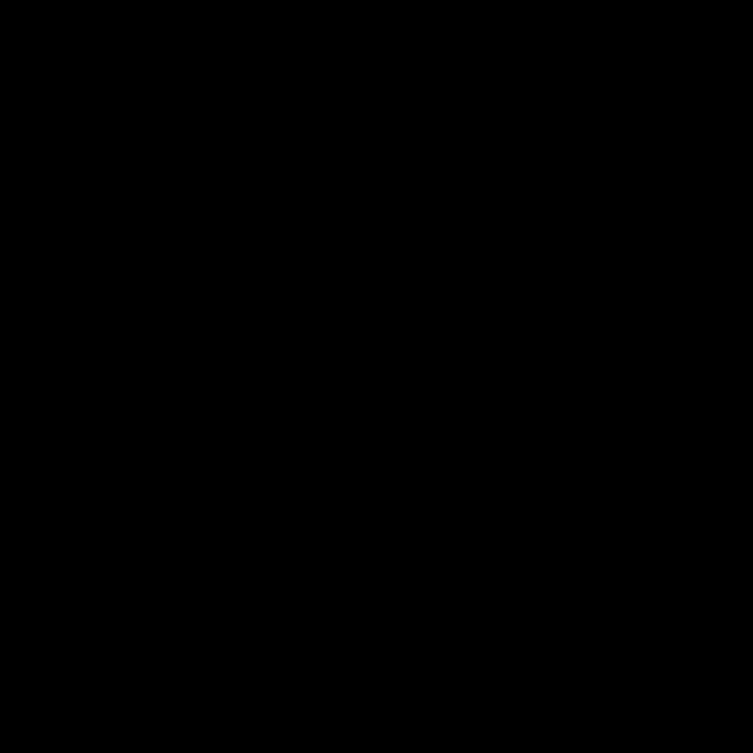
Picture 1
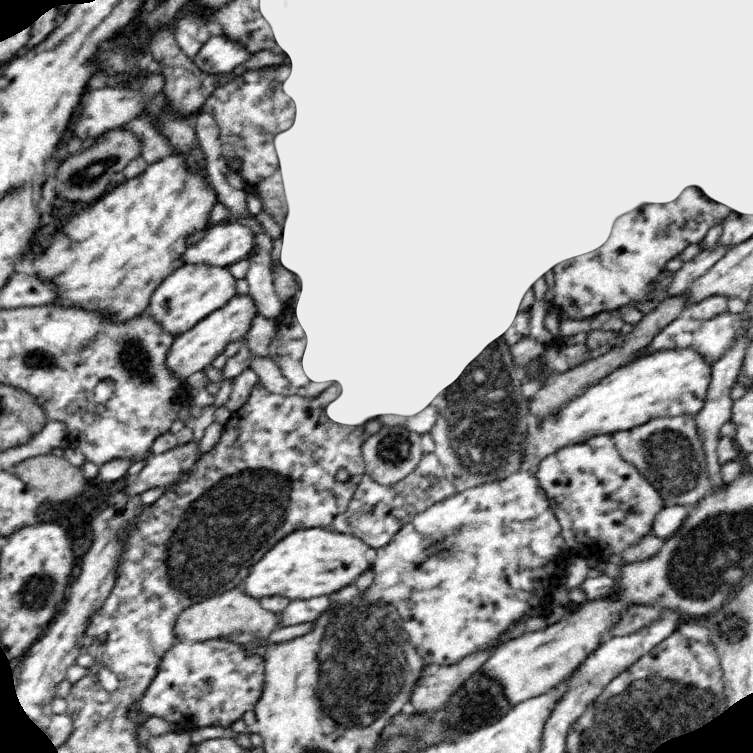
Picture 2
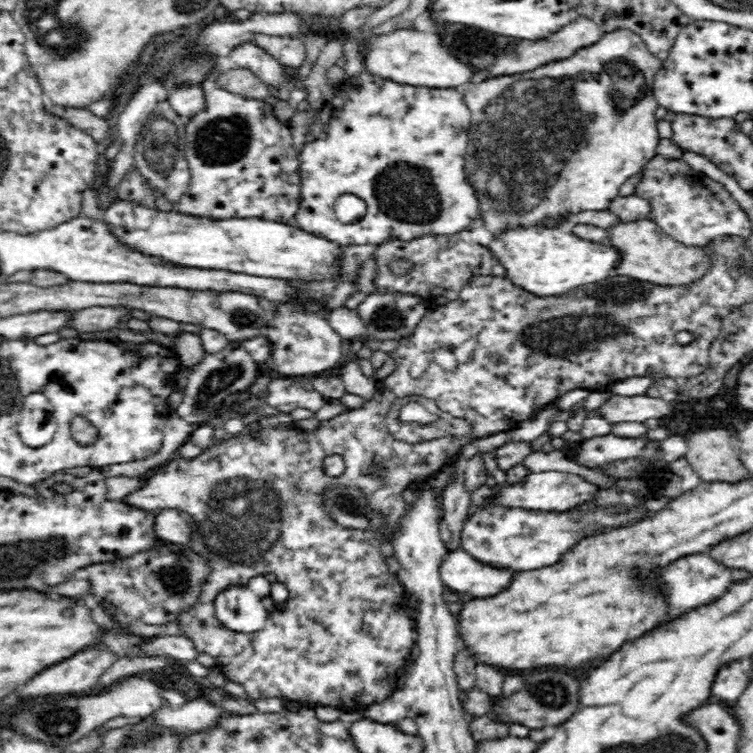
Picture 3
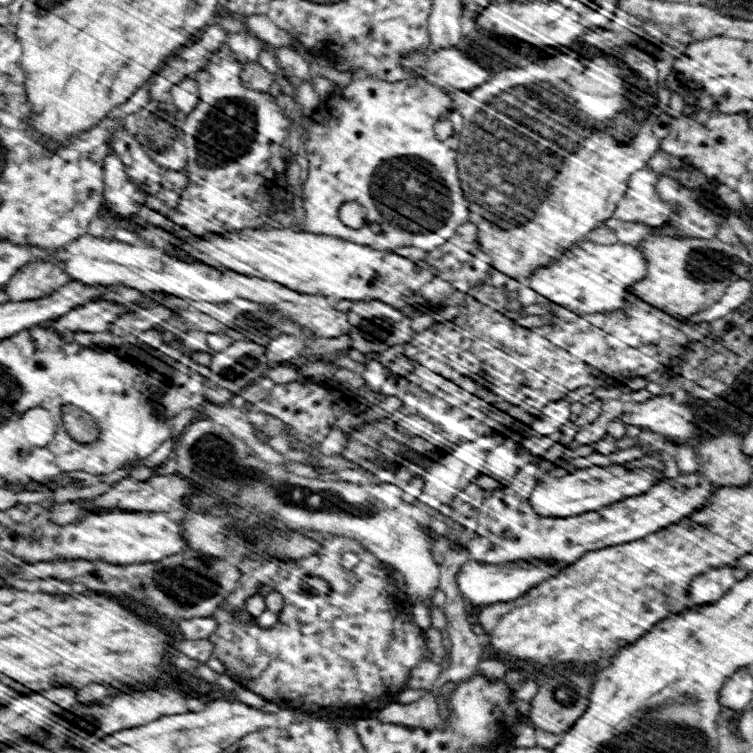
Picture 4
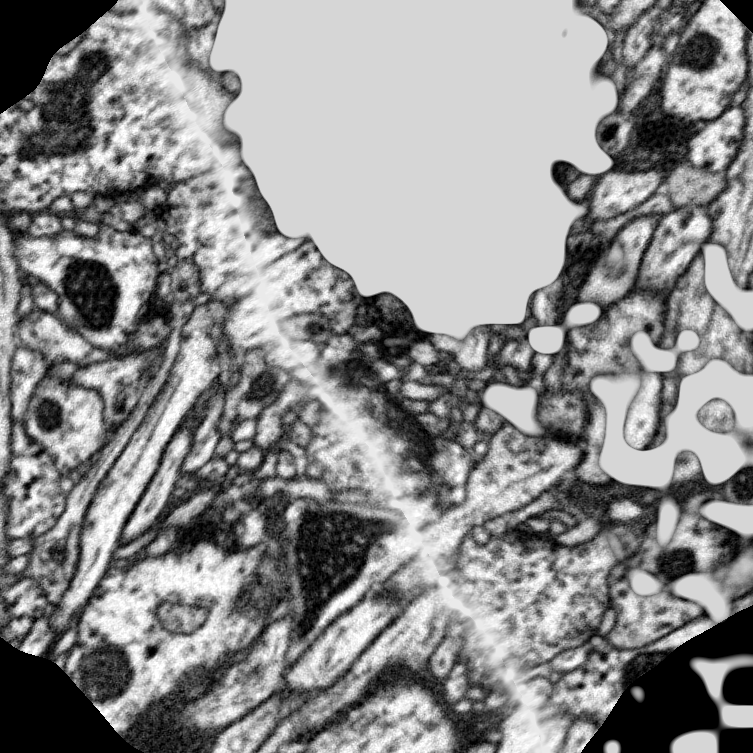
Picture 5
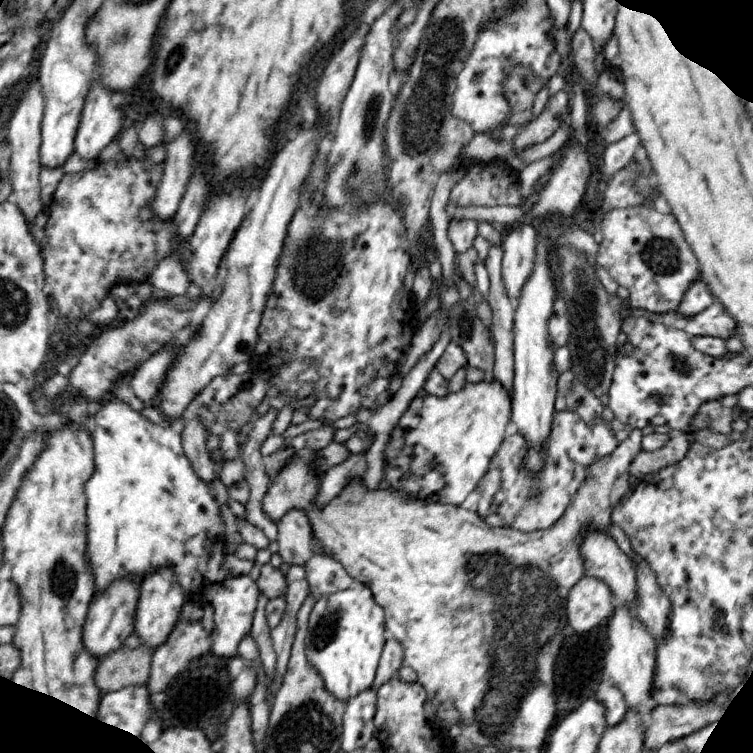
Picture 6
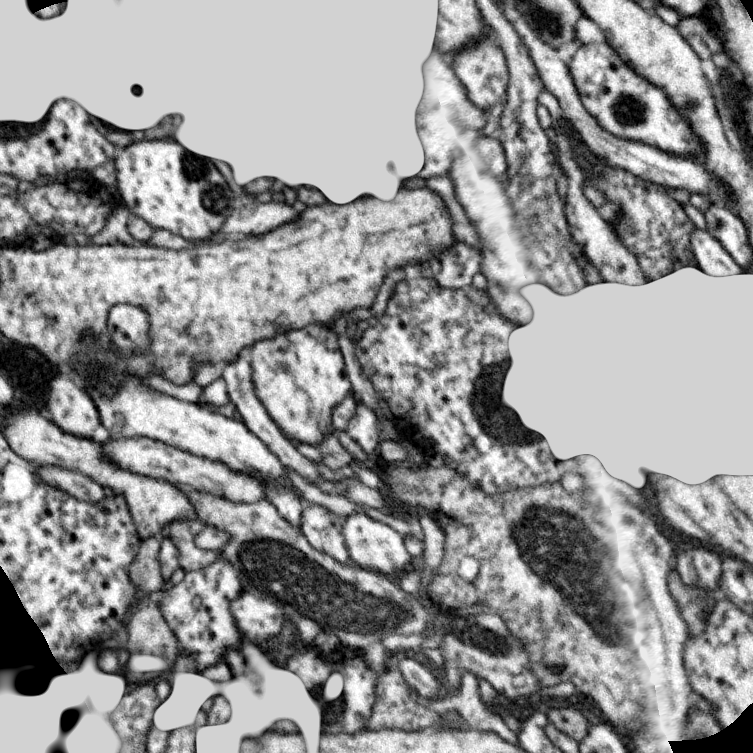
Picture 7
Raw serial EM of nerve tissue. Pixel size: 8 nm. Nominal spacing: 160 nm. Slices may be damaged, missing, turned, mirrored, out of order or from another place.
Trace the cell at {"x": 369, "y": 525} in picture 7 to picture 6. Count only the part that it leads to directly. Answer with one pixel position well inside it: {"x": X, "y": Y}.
{"x": 519, "y": 249}

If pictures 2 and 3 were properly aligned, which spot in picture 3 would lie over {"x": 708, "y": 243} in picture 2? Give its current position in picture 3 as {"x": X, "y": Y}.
{"x": 22, "y": 330}

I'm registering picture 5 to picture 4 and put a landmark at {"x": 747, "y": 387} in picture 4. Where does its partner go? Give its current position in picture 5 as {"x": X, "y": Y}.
{"x": 652, "y": 125}

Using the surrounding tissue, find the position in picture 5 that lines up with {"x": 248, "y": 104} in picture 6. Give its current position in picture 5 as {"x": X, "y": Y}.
{"x": 409, "y": 681}

